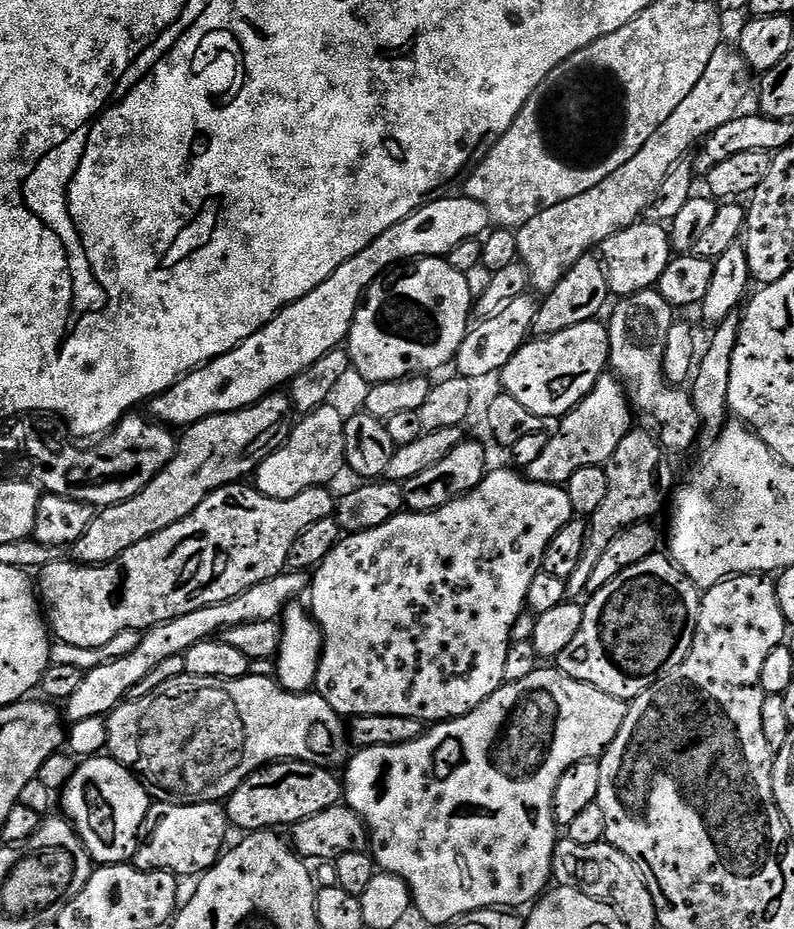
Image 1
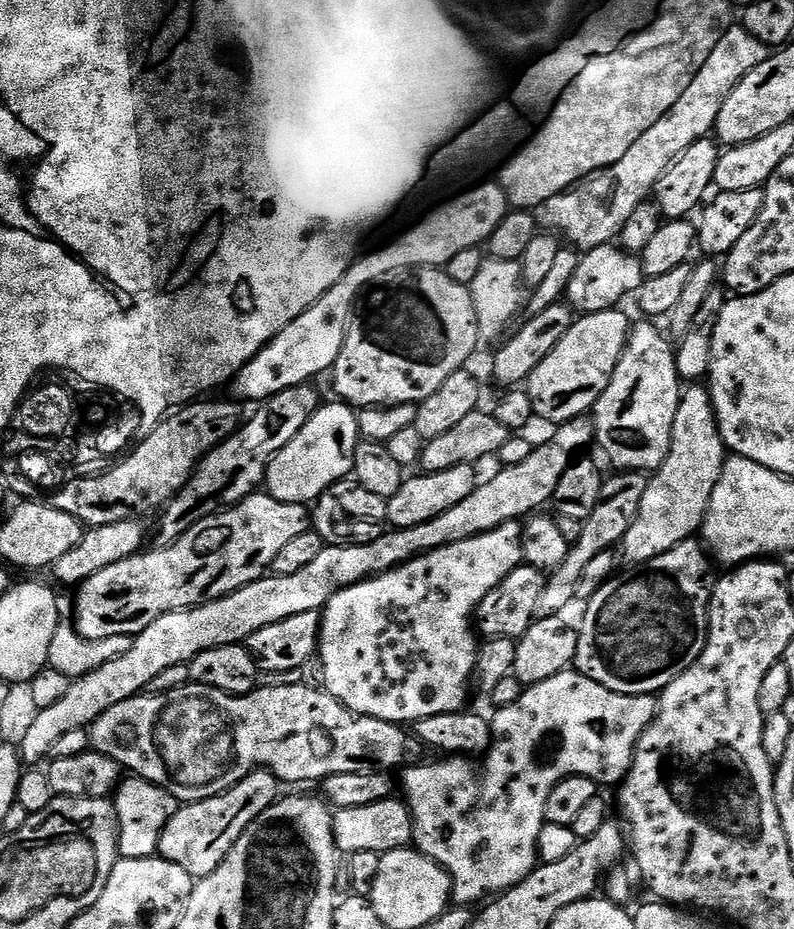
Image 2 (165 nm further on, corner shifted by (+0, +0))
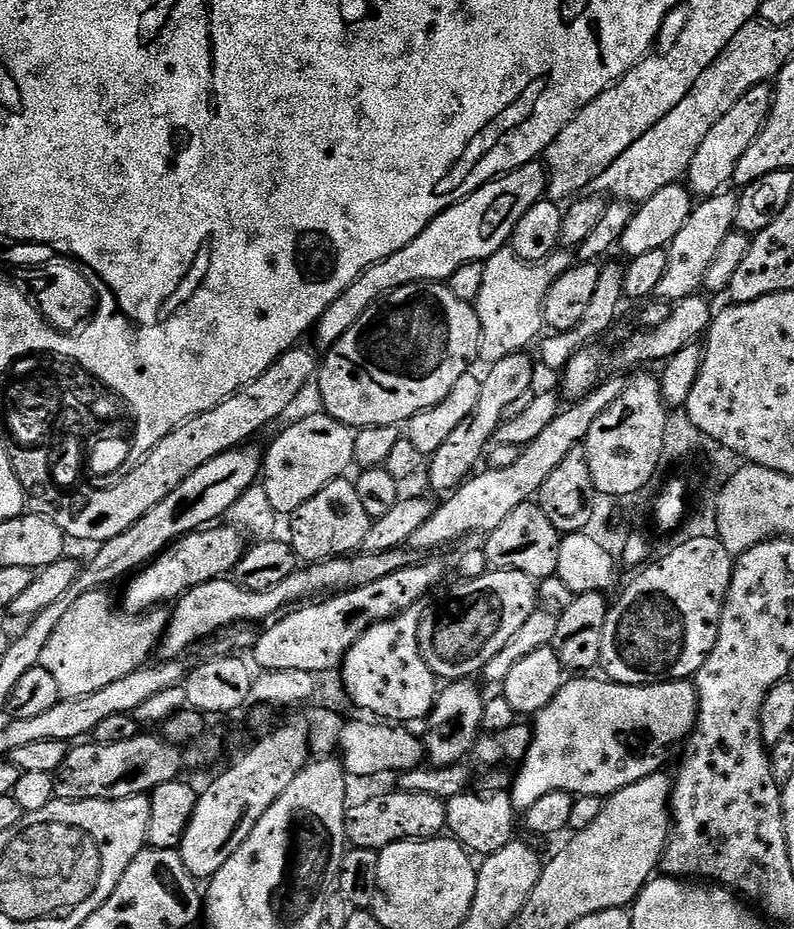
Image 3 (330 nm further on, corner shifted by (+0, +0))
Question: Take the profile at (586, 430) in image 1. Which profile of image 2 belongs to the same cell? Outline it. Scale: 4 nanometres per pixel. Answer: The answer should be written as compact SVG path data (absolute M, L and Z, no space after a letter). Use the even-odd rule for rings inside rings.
M587 415L579 416L577 420L568 420L553 432L556 433L545 444L535 445L528 458L517 465L503 465L499 469L501 472L494 473L485 484L484 481L477 483L470 498L458 502L458 506L450 506L446 514L438 514L438 518L430 518L430 522L385 531L374 542L326 546L322 554L318 554L318 559L298 570L298 574L268 574L263 580L255 580L209 604L183 608L180 612L171 612L150 622L150 626L146 626L146 630L133 639L126 654L106 662L106 666L98 666L98 670L90 670L90 674L75 677L70 690L66 690L66 695L60 701L54 706L39 709L37 718L18 746L21 761L28 766L39 765L39 760L51 753L58 738L70 734L70 730L87 729L98 717L106 714L110 706L118 706L118 702L126 702L141 695L148 684L154 682L162 670L170 670L170 666L187 664L211 648L244 644L250 634L262 630L262 626L274 626L274 622L282 622L282 618L320 612L336 592L369 580L372 576L381 576L424 552L474 538L511 520L520 522L539 513L543 509L540 507L551 501L554 490L558 490L558 478L562 478L568 467L587 453L584 451L588 447L593 447L596 439L596 425Z

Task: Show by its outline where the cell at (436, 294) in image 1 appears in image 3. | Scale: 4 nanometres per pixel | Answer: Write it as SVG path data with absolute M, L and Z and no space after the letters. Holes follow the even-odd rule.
M425 282L395 288L370 305L344 337L327 349L328 357L323 357L318 368L323 411L353 430L403 425L414 414L438 406L454 390L454 382L469 375L468 367L477 363L479 354L480 323L475 307L450 294L447 283Z

